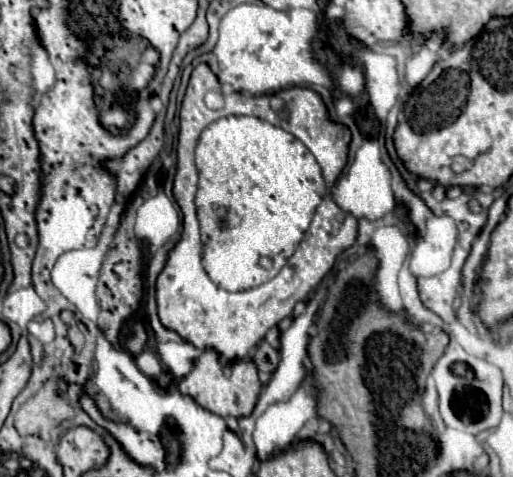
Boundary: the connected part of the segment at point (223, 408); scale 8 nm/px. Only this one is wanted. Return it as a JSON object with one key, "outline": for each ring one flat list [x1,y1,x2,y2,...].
{"outline":[[214,349,202,351,198,361,194,363,194,369,180,381,180,391,184,395,192,395,196,403,200,403,204,409,220,415,220,417,246,417,256,405,256,399,262,389,262,381,258,377,258,367,252,359,238,359,230,361,228,365,220,363,220,353]]}

